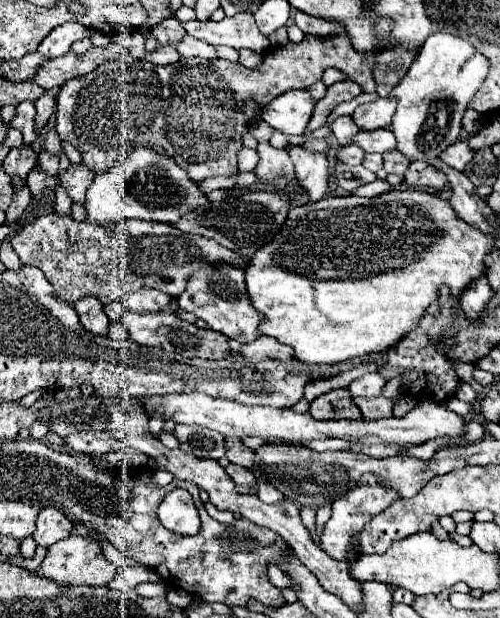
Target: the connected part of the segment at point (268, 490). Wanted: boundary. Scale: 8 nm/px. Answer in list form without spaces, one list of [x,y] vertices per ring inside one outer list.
[[[267,481],[259,483],[257,495],[259,495],[259,499],[265,501],[265,503],[275,503],[275,501],[281,501],[281,499],[283,499],[283,495],[281,495],[271,483],[267,483]]]

